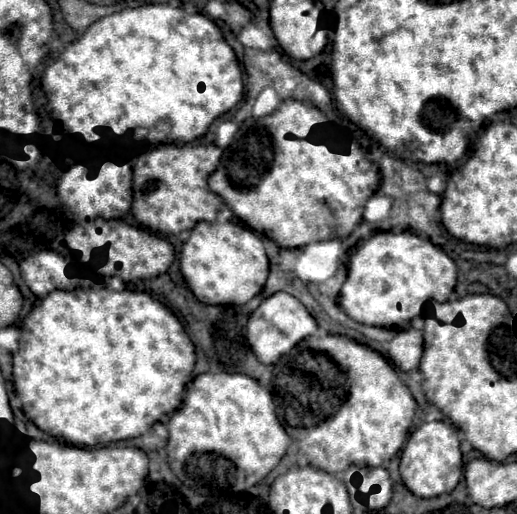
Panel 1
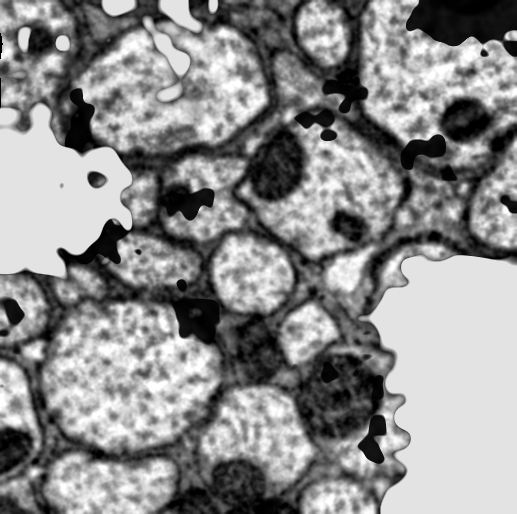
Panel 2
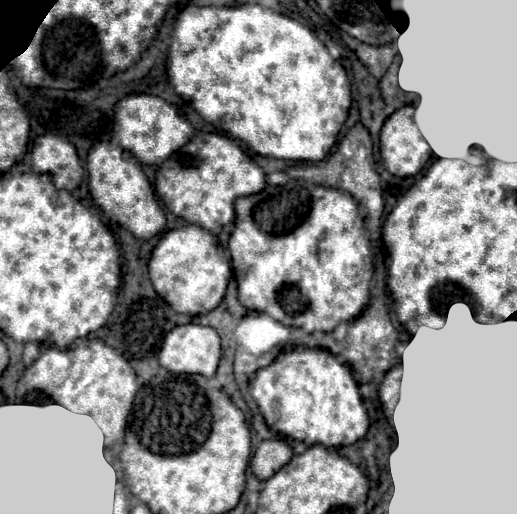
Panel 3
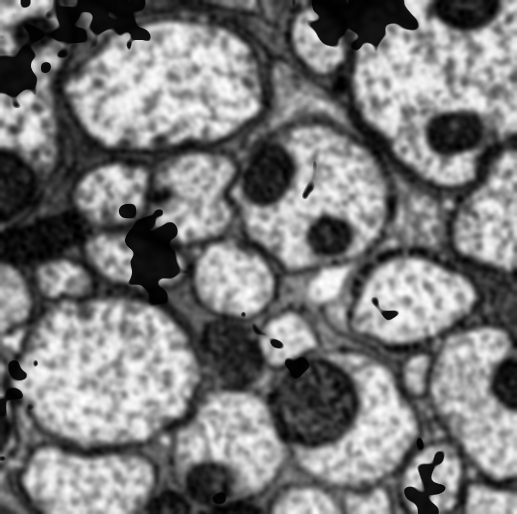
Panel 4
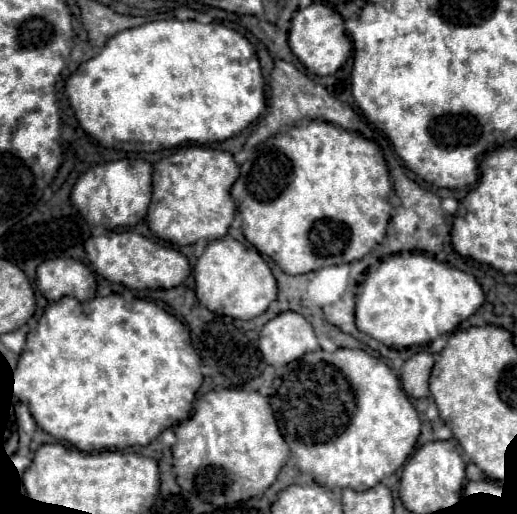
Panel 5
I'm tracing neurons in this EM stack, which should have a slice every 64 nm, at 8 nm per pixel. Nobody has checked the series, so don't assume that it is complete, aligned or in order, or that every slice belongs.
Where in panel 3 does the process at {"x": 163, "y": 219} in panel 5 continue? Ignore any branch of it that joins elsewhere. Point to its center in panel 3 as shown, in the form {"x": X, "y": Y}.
{"x": 200, "y": 183}

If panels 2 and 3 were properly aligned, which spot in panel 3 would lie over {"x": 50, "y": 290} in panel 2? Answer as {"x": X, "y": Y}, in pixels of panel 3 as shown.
{"x": 32, "y": 144}

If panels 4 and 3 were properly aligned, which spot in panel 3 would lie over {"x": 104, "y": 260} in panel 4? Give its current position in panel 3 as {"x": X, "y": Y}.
{"x": 102, "y": 174}

